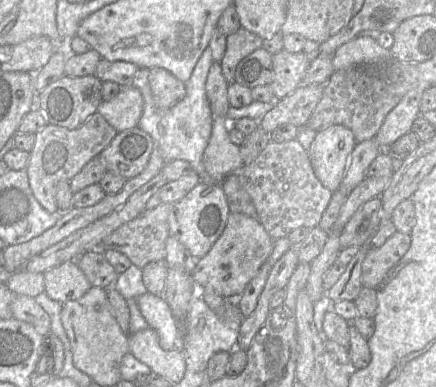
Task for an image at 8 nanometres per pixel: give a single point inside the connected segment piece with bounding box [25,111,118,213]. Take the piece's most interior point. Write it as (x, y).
(58, 154)

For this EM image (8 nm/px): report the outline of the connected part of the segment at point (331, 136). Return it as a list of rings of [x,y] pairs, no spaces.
[[[343,125],[317,132],[308,154],[316,177],[329,190],[340,187],[356,143],[353,132]]]

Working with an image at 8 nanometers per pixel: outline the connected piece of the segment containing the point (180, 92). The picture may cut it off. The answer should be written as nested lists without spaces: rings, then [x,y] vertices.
[[[150,68],[148,80],[153,100],[160,110],[170,109],[186,95],[186,83],[176,78],[167,69]]]

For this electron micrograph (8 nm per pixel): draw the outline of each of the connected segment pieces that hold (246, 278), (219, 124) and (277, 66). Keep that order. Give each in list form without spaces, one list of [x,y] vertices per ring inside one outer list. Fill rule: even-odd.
[[[230,212],[223,233],[208,253],[197,260],[190,274],[191,278],[200,289],[212,288],[224,299],[237,299],[267,261],[273,243],[274,239],[267,233],[259,219]]]
[[[212,115],[212,131],[203,155],[203,164],[212,182],[221,181],[231,173],[237,172],[242,164],[239,146],[231,142],[229,129],[231,123],[226,117]]]
[[[282,50],[272,55],[274,77],[269,86],[275,99],[288,96],[302,84],[310,61],[311,57],[303,51],[292,53]]]

